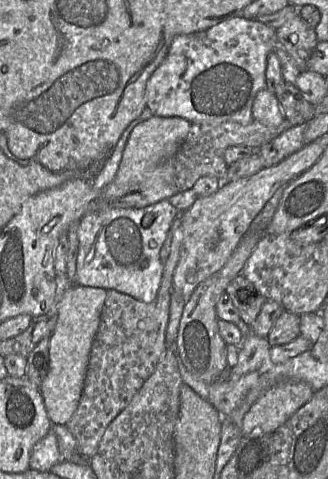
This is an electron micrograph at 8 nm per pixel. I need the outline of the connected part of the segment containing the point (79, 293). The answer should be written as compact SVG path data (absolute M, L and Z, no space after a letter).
M73 284L59 304L58 320L49 342L49 371L39 387L53 425L66 425L78 407L106 292L106 289L99 287Z

